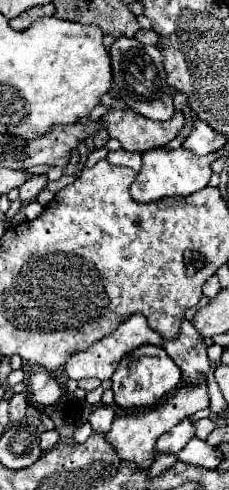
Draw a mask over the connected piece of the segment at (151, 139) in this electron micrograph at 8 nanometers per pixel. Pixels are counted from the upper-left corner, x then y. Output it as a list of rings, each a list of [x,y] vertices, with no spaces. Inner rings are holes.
[[[109,108],[101,122],[105,124],[109,138],[117,138],[125,150],[147,152],[171,142],[183,128],[183,114],[175,112],[173,120],[159,122],[149,120],[129,108]]]

